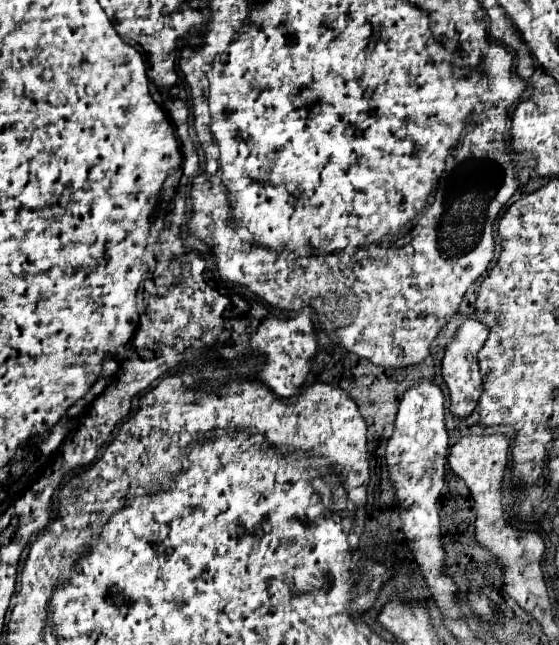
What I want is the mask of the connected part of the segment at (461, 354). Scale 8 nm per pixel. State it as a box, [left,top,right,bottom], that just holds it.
[443,313,489,417]

